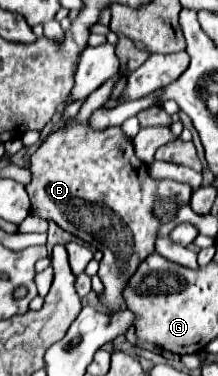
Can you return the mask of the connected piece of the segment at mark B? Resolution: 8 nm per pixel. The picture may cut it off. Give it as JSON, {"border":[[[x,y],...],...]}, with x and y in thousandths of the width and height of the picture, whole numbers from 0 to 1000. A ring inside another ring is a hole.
{"border":[[[399,327],[326,332],[317,343],[280,343],[225,359],[142,412],[142,455],[151,455],[151,481],[115,497],[151,551],[142,561],[197,582],[243,582],[280,609],[307,609],[317,620],[436,652],[472,673],[472,689],[454,694],[454,737],[472,753],[472,779],[454,785],[454,806],[500,832],[583,822],[564,795],[573,758],[592,737],[610,737],[647,694],[665,694],[683,678],[711,673],[720,614],[748,598],[748,588],[720,588],[720,577],[702,577],[702,545],[739,535],[739,524],[812,524],[812,535],[830,535],[812,556],[830,556],[839,545],[867,540],[885,503],[812,481],[693,476],[674,465],[674,439],[619,418],[601,375],[555,354],[546,338],[500,338],[482,348],[417,348]]]}

